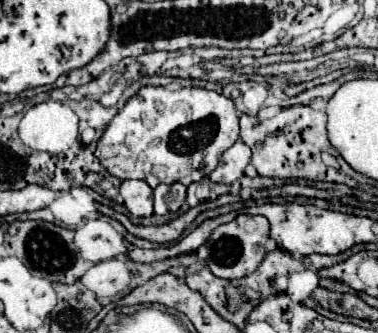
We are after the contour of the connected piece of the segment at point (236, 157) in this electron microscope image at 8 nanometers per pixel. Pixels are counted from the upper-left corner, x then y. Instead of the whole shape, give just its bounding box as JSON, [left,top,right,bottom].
[209,140,251,184]

